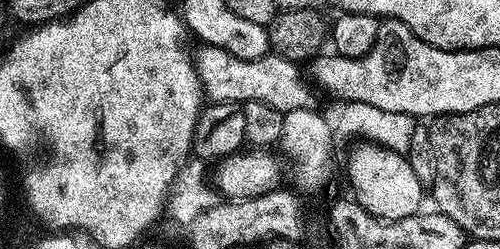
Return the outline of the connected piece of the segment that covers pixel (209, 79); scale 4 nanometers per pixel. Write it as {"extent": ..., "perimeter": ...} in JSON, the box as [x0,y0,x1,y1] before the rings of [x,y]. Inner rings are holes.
{"extent":[196,45,314,112],"perimeter":[[[205,45],[196,50],[197,73],[201,76],[204,94],[210,102],[214,101],[262,101],[279,112],[295,111],[296,109],[314,108],[314,86],[301,74],[302,66],[286,57],[266,55],[259,59],[239,59],[214,45]]]}

